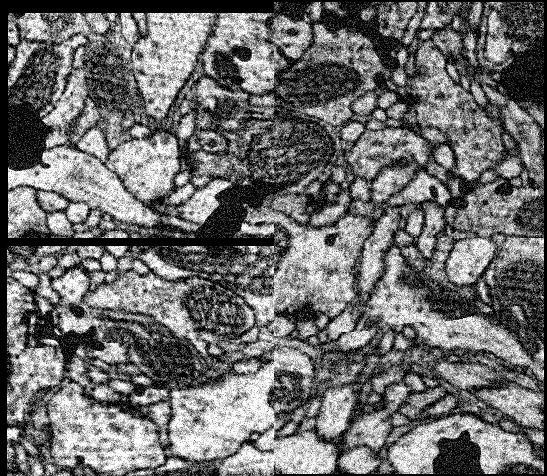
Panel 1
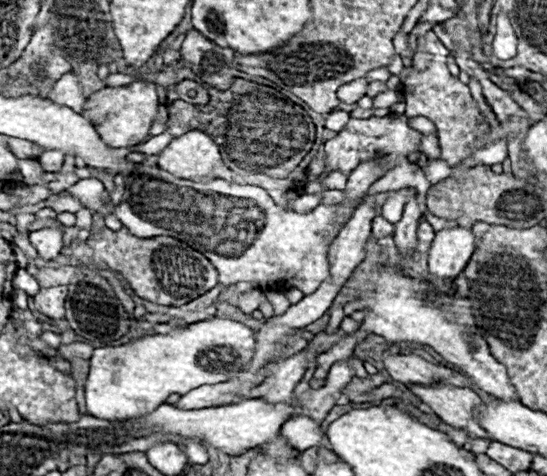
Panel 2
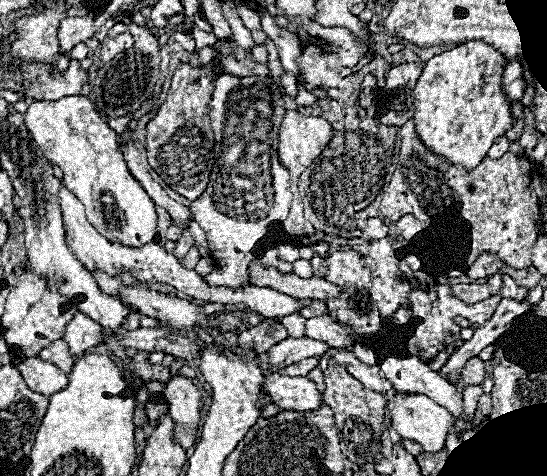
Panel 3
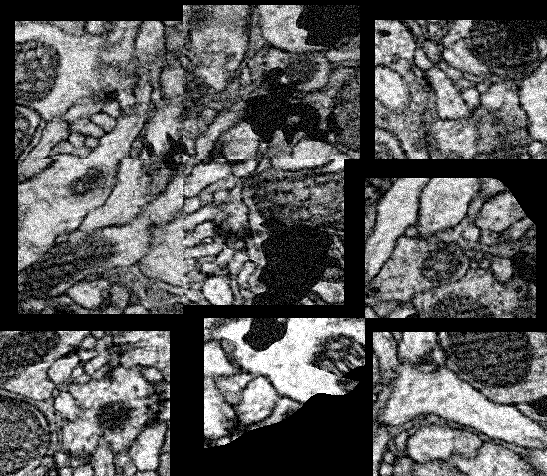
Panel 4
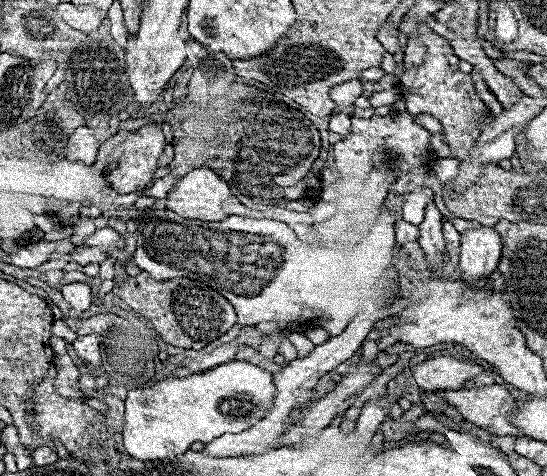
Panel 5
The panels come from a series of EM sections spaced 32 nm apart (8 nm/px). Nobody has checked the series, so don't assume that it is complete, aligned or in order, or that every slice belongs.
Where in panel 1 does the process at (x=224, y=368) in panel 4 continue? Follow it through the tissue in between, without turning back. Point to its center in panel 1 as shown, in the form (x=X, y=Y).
(x=359, y=463)

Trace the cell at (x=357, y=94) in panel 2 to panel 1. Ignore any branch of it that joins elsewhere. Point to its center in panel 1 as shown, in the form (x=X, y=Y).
(x=366, y=105)

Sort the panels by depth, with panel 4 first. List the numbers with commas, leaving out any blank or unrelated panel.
4, 3, 5, 2, 1

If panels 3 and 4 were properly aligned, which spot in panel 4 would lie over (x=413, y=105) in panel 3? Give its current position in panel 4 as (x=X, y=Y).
(x=308, y=52)

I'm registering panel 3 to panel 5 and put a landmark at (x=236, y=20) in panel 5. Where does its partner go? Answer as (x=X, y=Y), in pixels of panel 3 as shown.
(x=449, y=104)

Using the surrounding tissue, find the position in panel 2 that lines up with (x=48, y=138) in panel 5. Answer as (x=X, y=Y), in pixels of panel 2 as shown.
(x=34, y=81)

